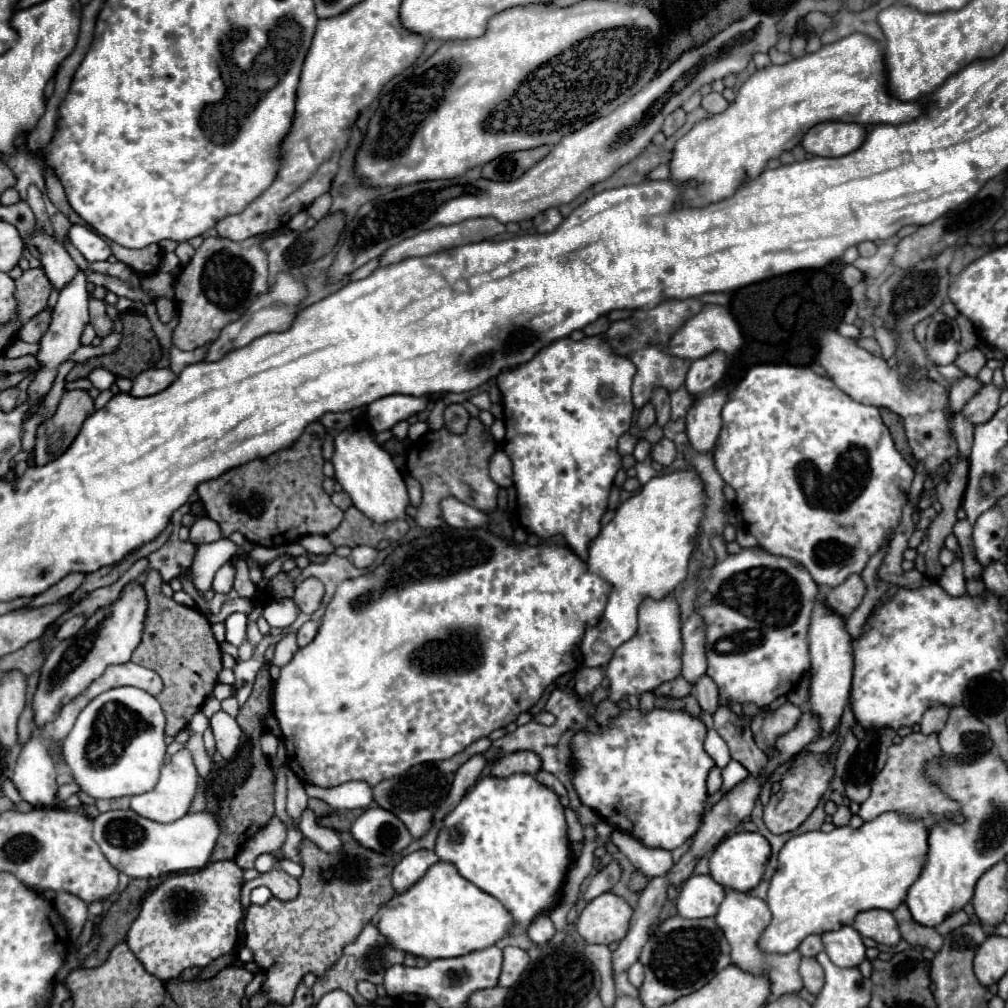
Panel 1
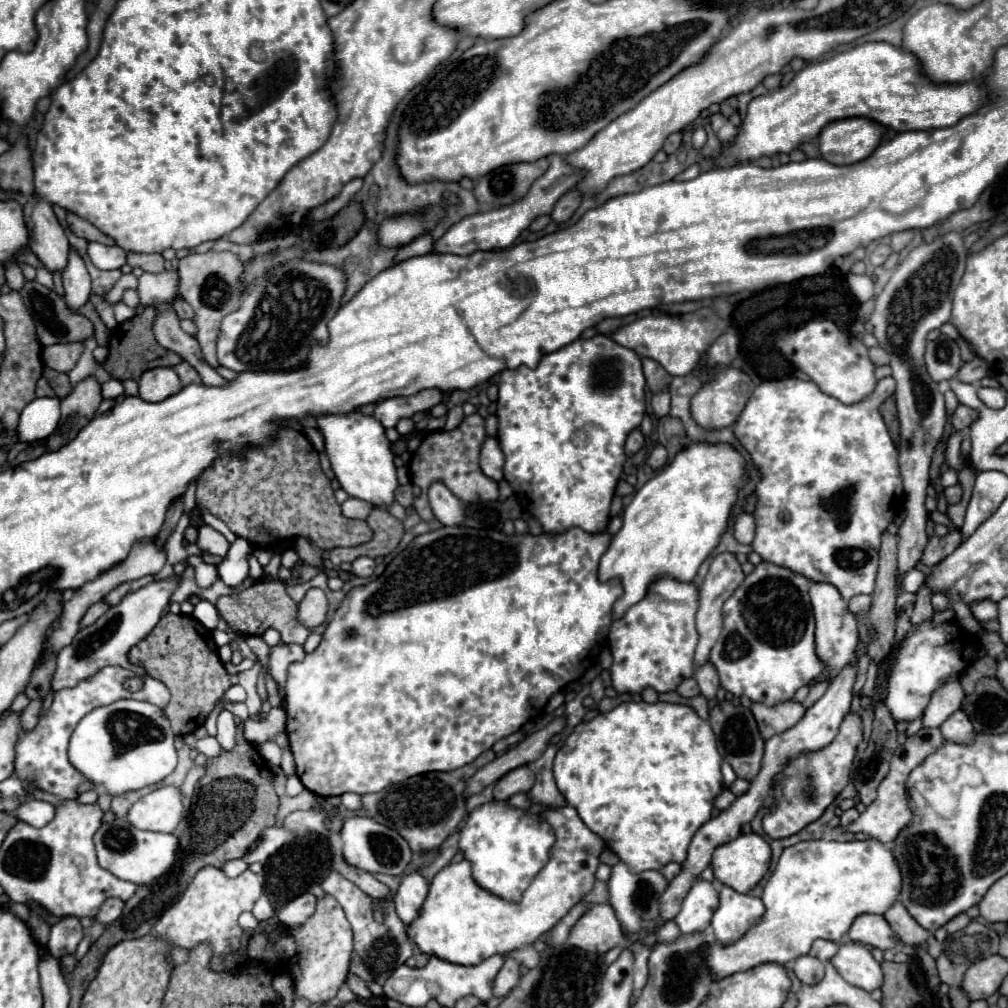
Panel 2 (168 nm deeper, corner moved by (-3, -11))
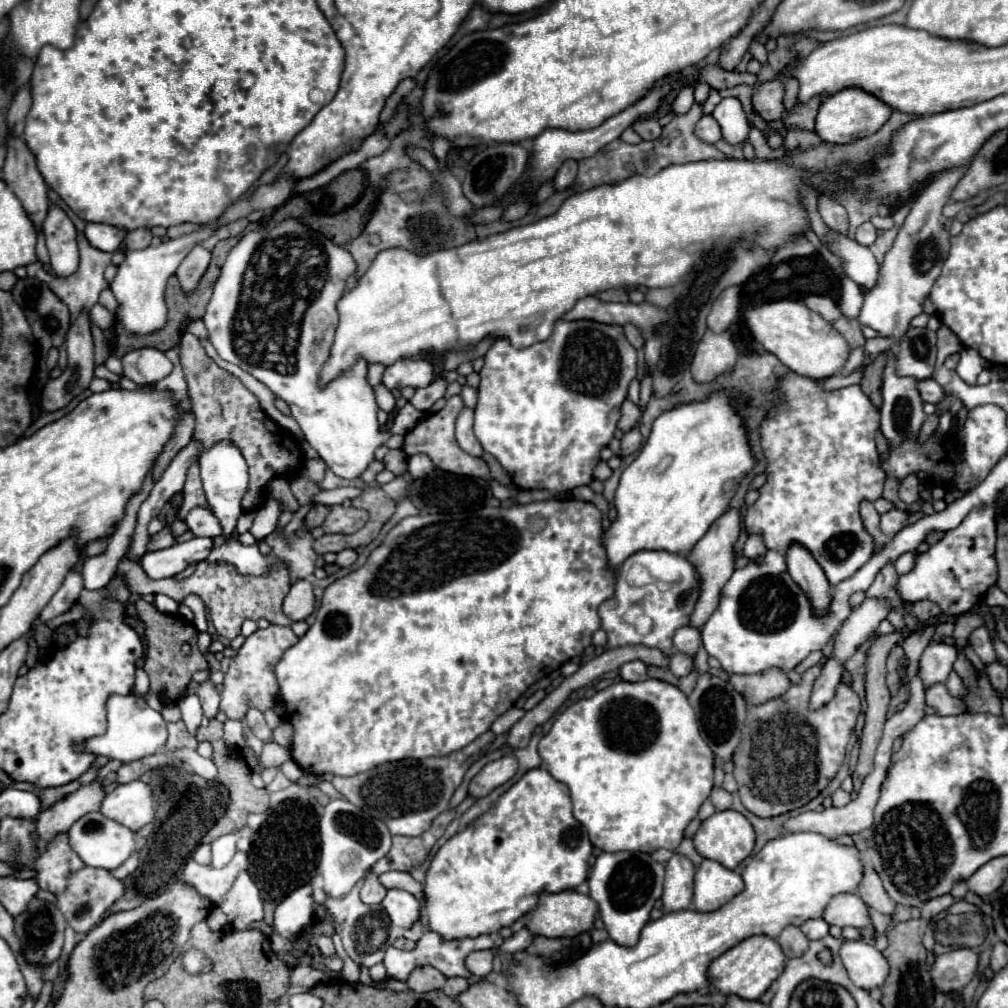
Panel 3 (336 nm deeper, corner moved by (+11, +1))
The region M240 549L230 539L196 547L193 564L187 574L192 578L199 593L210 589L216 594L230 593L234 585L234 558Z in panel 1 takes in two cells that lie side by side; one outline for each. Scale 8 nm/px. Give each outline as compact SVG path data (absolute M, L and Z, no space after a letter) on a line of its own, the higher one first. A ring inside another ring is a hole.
M224 538L196 547L193 564L187 574L192 578L199 593L212 589L215 573L225 563L237 557L239 550L233 541Z
M234 560L225 563L218 569L215 573L214 578L212 578L212 590L216 594L227 594L230 593L234 585L235 579L235 566Z

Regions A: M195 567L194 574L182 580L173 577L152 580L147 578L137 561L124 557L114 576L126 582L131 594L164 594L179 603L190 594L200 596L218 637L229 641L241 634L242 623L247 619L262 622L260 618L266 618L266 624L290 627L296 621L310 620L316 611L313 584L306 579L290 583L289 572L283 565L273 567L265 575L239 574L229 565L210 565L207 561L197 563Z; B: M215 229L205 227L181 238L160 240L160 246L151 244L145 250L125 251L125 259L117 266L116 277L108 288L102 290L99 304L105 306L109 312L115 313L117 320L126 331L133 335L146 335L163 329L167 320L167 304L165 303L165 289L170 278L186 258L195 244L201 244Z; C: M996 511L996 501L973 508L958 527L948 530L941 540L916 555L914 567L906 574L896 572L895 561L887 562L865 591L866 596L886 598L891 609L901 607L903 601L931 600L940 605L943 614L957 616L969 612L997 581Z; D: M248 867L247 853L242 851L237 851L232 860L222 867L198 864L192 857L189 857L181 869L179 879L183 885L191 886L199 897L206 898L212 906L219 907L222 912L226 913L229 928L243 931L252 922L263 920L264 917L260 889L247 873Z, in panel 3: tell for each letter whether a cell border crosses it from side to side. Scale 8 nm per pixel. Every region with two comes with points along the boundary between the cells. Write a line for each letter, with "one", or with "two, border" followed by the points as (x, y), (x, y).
A: two, border (291, 583), (282, 601), (283, 614), (291, 622)
B: two, border (109, 286), (117, 302), (115, 312)
C: two, border (899, 575), (894, 583), (894, 593), (903, 600)
D: two, border (246, 871), (242, 871), (235, 878), (219, 906)

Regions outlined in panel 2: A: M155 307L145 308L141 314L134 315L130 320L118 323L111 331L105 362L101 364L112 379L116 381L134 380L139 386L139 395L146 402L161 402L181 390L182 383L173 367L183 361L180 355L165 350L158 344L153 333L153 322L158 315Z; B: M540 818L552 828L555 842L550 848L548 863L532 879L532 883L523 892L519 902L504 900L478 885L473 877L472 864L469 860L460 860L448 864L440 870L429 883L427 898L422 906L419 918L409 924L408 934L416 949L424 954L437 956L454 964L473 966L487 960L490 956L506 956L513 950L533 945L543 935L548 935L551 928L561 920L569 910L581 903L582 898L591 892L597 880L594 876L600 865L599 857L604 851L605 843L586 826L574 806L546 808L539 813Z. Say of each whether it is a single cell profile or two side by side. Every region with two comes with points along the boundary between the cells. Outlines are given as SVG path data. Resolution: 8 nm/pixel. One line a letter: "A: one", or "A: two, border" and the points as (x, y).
A: two, border (172, 367), (152, 367), (147, 369), (137, 381)
B: one

